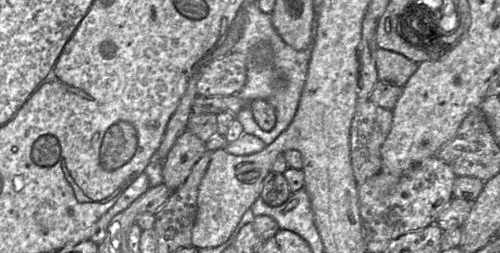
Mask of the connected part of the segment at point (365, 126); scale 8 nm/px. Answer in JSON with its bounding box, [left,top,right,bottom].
[350,99,392,185]

